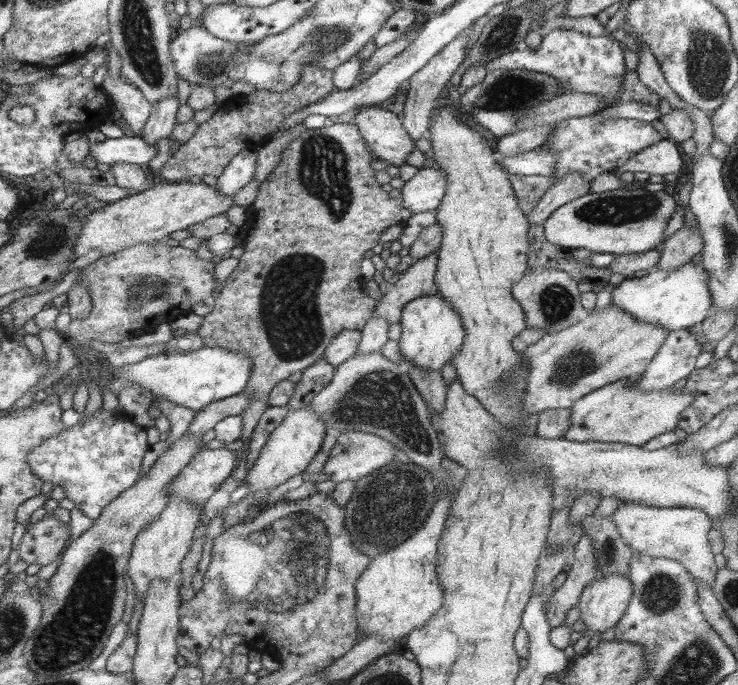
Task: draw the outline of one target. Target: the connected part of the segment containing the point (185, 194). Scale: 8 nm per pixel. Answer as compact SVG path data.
M165 182L152 185L138 194L128 195L92 211L84 219L79 237L72 251L72 261L90 252L100 250L102 257L136 246L141 242L165 241L172 232L184 230L207 218L226 213L233 206L233 197L219 192L206 183Z

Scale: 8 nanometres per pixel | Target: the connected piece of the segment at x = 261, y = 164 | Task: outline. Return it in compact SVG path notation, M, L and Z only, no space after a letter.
M298 123L291 129L281 131L276 135L276 138L270 138L266 146L261 146L260 150L257 150L256 170L253 174L253 180L263 183L268 175L276 168L278 164L282 150L284 150L295 138L298 138L305 130L307 126Z

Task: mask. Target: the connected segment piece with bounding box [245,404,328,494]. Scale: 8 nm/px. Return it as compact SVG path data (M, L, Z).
M310 404L294 411L288 410L286 419L270 434L265 445L260 449L259 459L247 473L245 484L248 492L254 494L258 490L275 489L276 486L291 480L297 474L305 472L318 456L327 433L326 423L312 411Z

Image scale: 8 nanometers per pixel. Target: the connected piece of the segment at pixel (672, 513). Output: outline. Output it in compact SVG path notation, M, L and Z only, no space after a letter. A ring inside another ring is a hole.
M626 502L611 514L621 537L631 551L655 558L668 558L681 562L699 582L712 588L720 569L715 562L714 552L709 542L712 526L711 516L696 507L644 506L639 502Z

